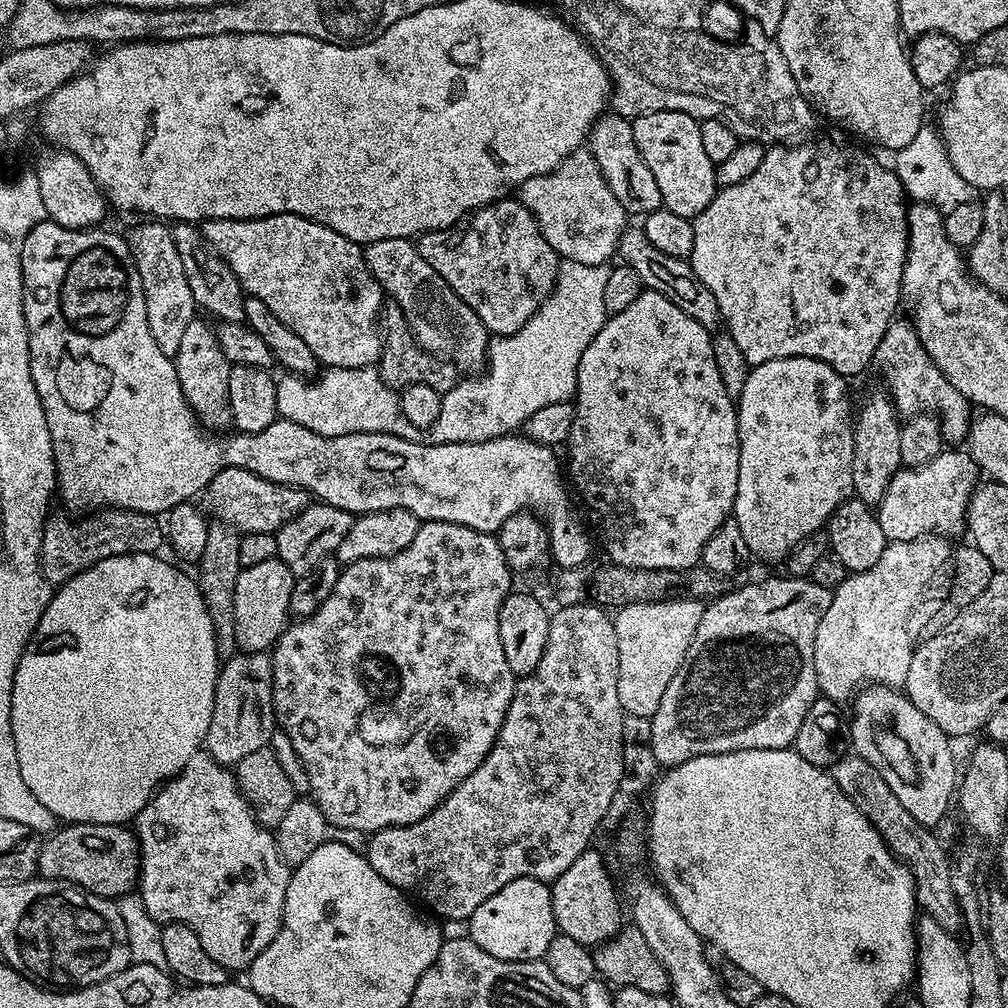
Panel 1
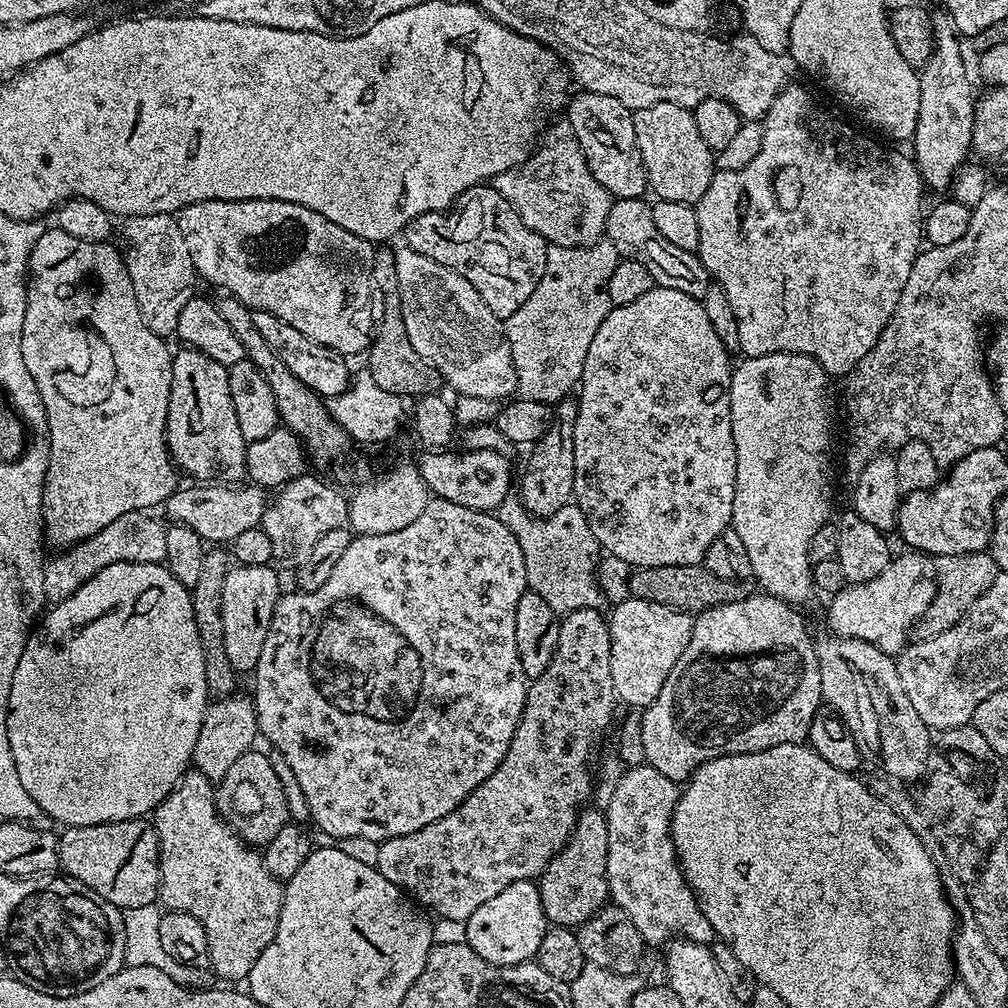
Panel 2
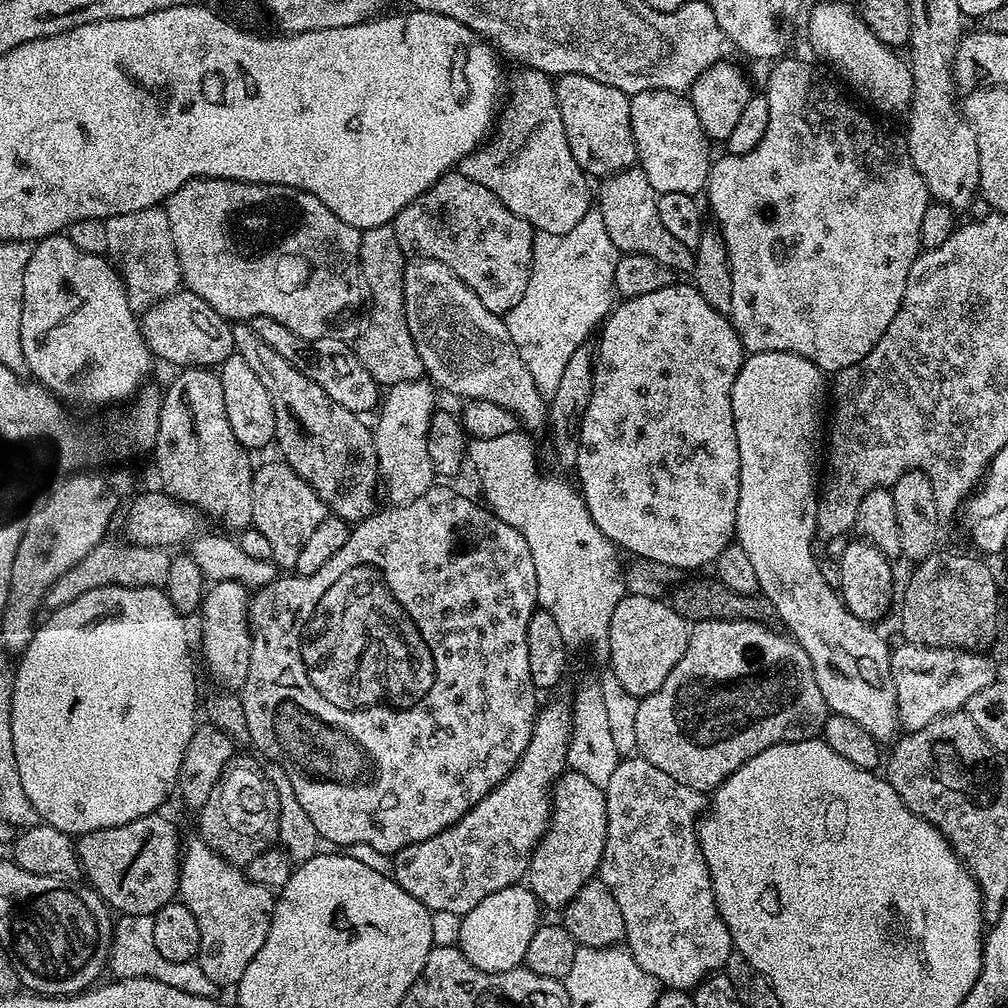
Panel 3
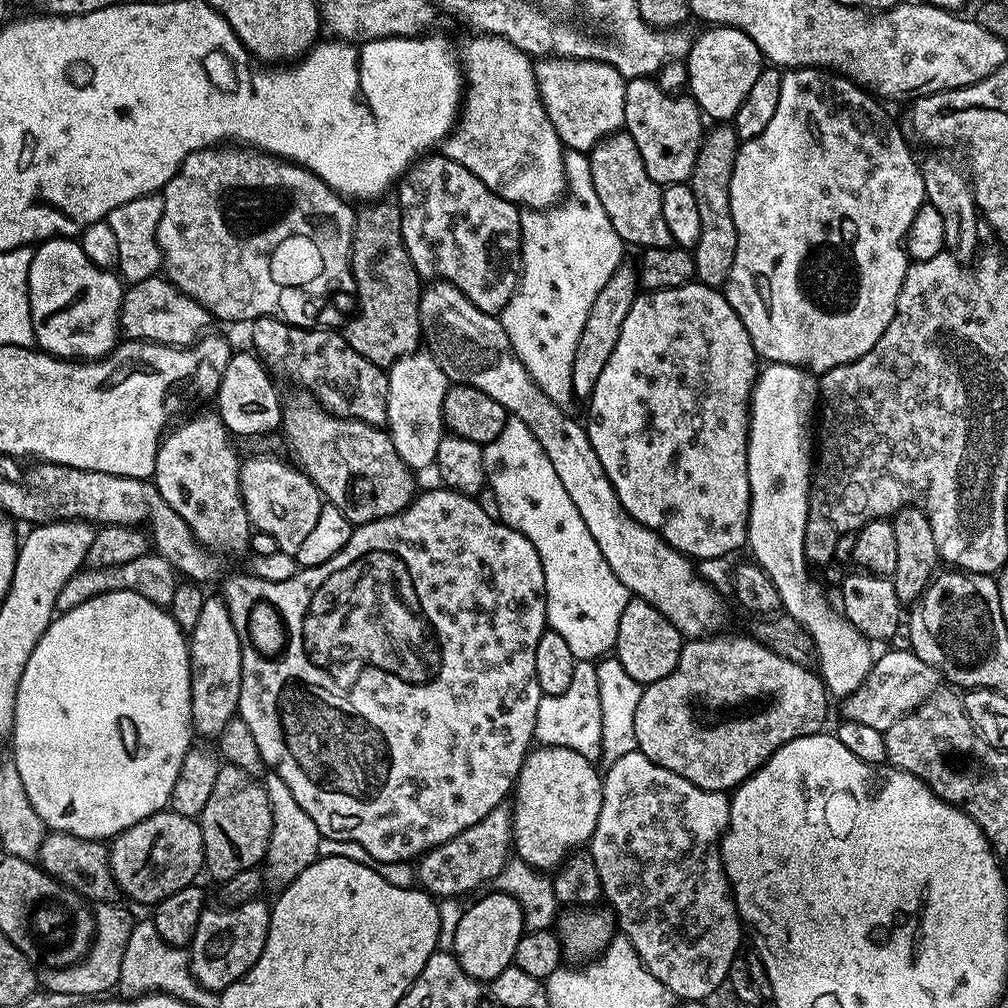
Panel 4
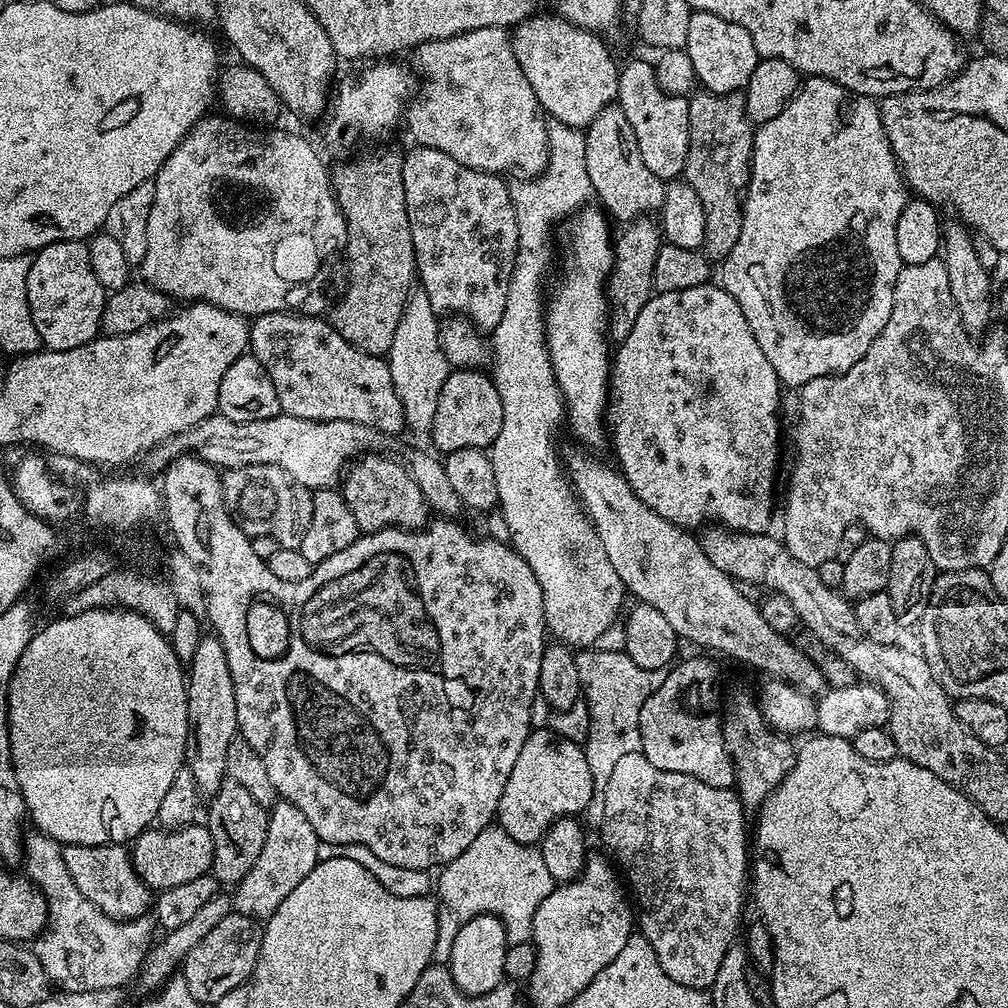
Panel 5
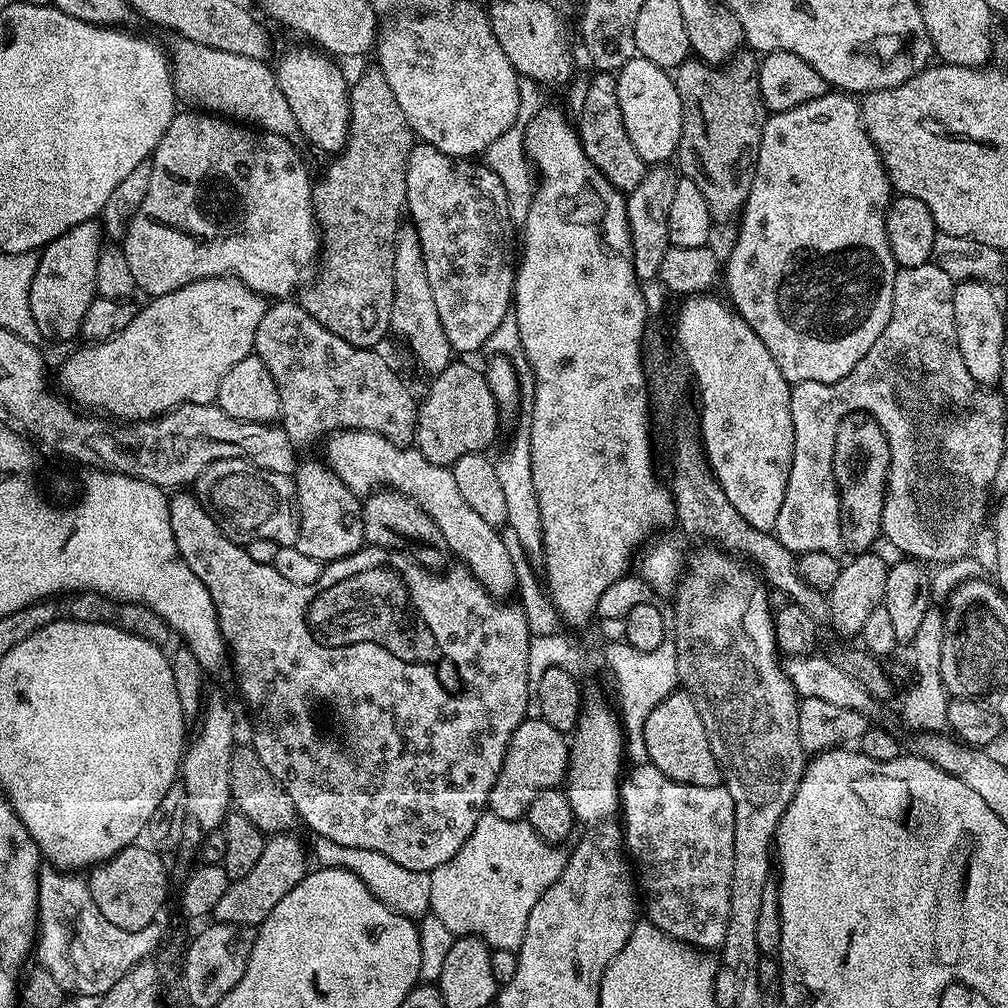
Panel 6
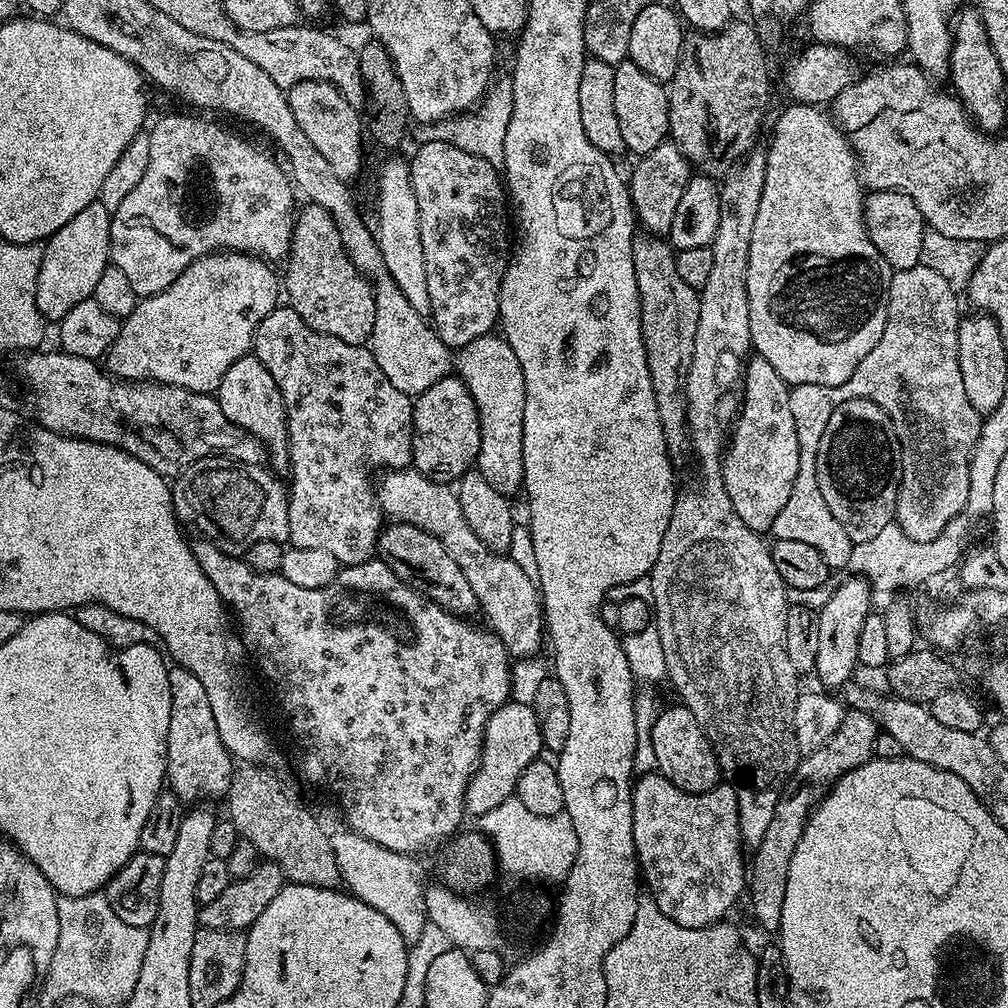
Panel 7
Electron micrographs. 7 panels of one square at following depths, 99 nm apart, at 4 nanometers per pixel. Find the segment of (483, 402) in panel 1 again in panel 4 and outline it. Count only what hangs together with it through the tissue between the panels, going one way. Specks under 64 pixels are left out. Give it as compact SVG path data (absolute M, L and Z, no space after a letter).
M565 151L564 154L564 173L566 174L566 182L568 183L566 195L563 201L556 205L555 208L546 208L543 210L524 210L520 214L520 266L516 282L516 293L510 298L501 312L498 313L500 325L506 330L506 338L510 338L510 346L514 350L514 354L522 362L522 366L526 366L526 370L532 375L532 380L540 389L542 394L546 394L546 398L550 398L556 404L568 406L573 403L572 395L572 367L574 366L574 350L578 346L578 338L582 334L582 326L586 326L586 314L590 310L590 306L594 306L594 298L598 298L598 294L602 290L602 286L606 286L606 282L610 282L610 278L625 263L626 245L622 237L618 234L618 230L614 230L614 226L610 226L610 218L606 214L606 209L602 207L602 201L598 198L598 190L594 190L594 178L590 174L590 162L587 155L582 152Z

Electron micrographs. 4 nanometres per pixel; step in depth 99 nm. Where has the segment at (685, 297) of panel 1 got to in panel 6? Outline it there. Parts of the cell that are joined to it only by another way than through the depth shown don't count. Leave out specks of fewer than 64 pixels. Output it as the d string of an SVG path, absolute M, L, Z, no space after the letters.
M596 72L590 84L584 88L584 97L580 100L580 124L578 135L584 153L594 162L596 169L615 188L627 194L642 182L646 165L638 158L638 150L634 150L634 142L630 142L630 134L626 134L626 126L622 122L622 110L618 107L618 86L613 73Z

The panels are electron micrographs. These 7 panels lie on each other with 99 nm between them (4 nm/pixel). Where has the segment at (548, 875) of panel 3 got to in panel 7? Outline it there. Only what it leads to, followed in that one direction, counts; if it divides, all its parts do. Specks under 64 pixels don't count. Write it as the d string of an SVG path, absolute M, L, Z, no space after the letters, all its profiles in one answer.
M504 704L486 722L480 763L476 765L476 770L466 786L465 809L478 818L486 814L486 810L494 810L494 806L502 806L502 802L513 799L522 770L541 759L544 751L544 736L540 732L536 711L531 704Z

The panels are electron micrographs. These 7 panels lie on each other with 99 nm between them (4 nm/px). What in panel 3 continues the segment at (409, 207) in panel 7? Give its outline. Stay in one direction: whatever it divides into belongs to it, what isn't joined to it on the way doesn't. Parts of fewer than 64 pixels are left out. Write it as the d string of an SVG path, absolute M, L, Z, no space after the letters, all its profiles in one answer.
M427 379L411 380L410 382L398 382L391 385L383 393L382 403L379 405L380 417L374 423L374 443L376 446L376 468L380 472L379 483L382 492L388 495L387 503L395 506L409 504L414 498L422 498L426 490L433 487L434 469L430 462L430 446L428 445L428 431L432 416L438 411L436 404L437 389Z

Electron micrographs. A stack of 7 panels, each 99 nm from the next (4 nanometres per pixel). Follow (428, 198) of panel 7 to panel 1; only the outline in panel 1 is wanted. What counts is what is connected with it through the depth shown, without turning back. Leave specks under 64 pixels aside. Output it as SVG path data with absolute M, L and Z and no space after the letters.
M505 198L477 208L455 228L425 232L415 246L446 278L450 290L482 318L493 337L512 336L542 306L556 285L562 260L540 233L530 210L516 198Z

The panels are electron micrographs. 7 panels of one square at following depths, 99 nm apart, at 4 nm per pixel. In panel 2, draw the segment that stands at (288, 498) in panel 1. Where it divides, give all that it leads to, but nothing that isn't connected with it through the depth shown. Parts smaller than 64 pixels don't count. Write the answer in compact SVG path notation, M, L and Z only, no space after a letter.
M196 482L193 488L177 487L175 492L170 494L170 498L165 500L162 505L162 511L169 516L172 524L181 524L194 530L205 542L211 542L216 546L227 545L238 534L243 534L245 530L261 527L264 519L264 511L267 510L270 503L270 496L265 489L251 483L245 483L243 486L233 486L228 482Z

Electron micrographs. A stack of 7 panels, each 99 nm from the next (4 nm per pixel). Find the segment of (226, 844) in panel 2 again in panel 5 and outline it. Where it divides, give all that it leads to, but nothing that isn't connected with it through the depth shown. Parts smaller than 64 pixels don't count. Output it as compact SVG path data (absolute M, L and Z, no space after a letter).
M231 914L214 926L210 934L198 942L182 965L182 975L194 998L205 1006L214 1006L230 990L242 986L252 976L264 937L263 927L248 916Z

